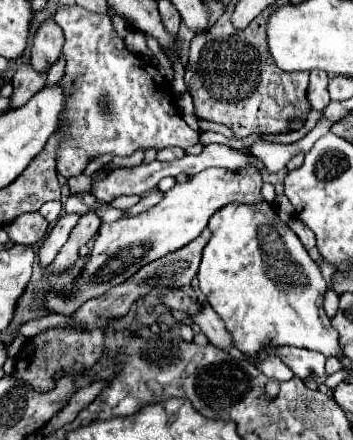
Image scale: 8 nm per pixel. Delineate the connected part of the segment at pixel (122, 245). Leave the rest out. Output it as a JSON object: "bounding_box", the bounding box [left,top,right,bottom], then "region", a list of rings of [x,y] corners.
{"bounding_box":[41,167,261,317],"region":[[[245,167],[243,171],[227,171],[227,169],[205,169],[197,175],[193,175],[187,183],[179,183],[177,187],[173,187],[171,191],[165,193],[165,197],[161,199],[161,203],[157,203],[155,207],[151,207],[149,211],[143,211],[139,215],[131,215],[131,217],[123,217],[117,219],[113,223],[101,223],[99,233],[95,237],[95,245],[93,251],[87,255],[85,259],[85,267],[81,269],[79,277],[73,281],[69,291],[47,291],[41,305],[47,309],[47,313],[53,315],[63,315],[69,317],[73,315],[87,299],[95,299],[99,295],[103,295],[109,287],[123,283],[125,279],[129,279],[135,271],[139,271],[143,265],[157,261],[161,257],[165,257],[167,253],[173,253],[177,249],[181,249],[183,245],[187,245],[189,241],[193,241],[197,235],[201,235],[201,231],[207,227],[207,221],[211,219],[211,215],[219,209],[225,207],[227,203],[239,201],[239,203],[261,203],[261,171],[257,167]]]}

